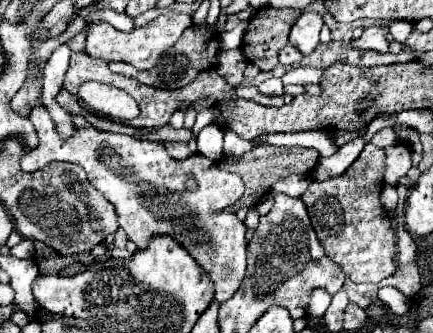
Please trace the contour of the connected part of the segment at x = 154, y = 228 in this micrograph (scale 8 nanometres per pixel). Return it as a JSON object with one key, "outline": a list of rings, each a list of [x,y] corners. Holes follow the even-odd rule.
{"outline":[[[39,104],[29,108],[27,116],[37,130],[39,144],[21,156],[21,168],[25,172],[35,172],[53,160],[79,164],[87,172],[89,182],[115,206],[119,226],[137,248],[143,248],[155,234],[169,234],[191,252],[205,272],[209,272],[219,302],[229,300],[237,292],[245,274],[247,226],[235,214],[221,214],[223,208],[233,206],[243,196],[243,180],[237,174],[221,168],[203,154],[175,160],[159,142],[101,132],[93,126],[75,128],[69,138],[63,138],[45,106]],[[187,174],[197,178],[201,190],[193,194],[185,192],[183,178]]]}

